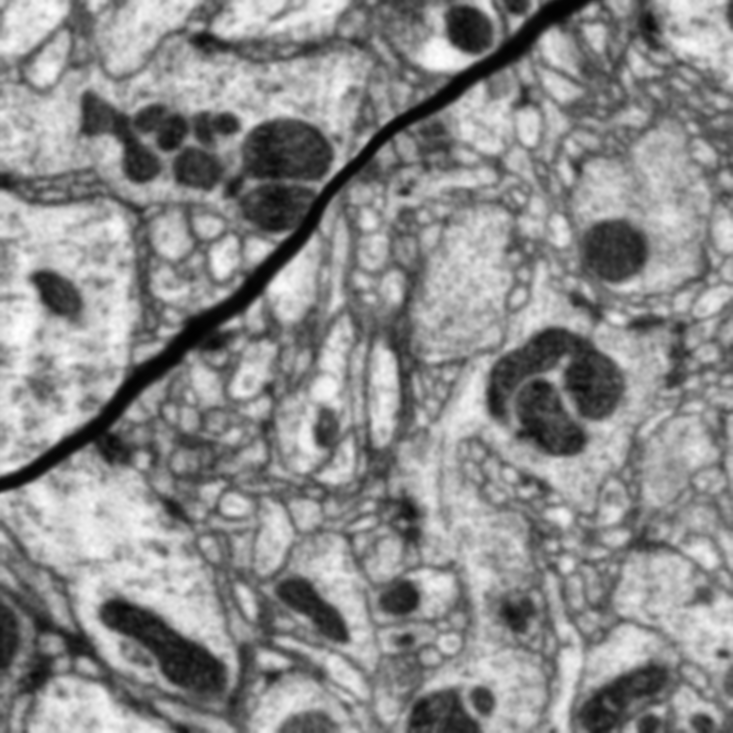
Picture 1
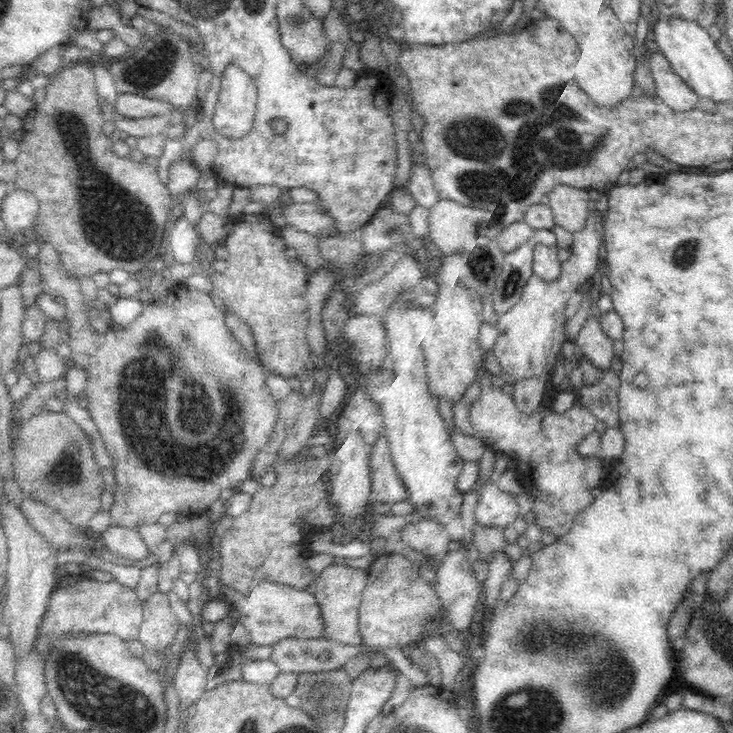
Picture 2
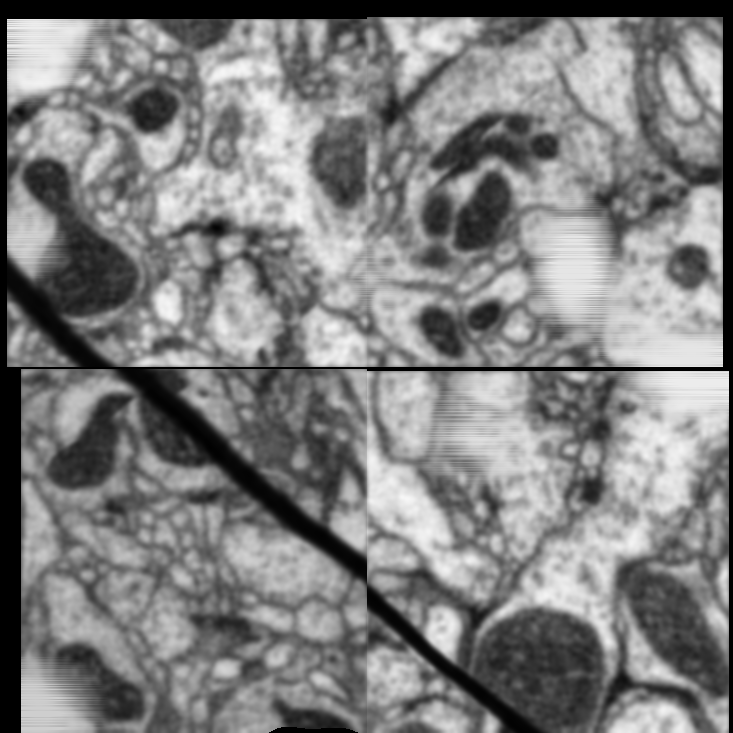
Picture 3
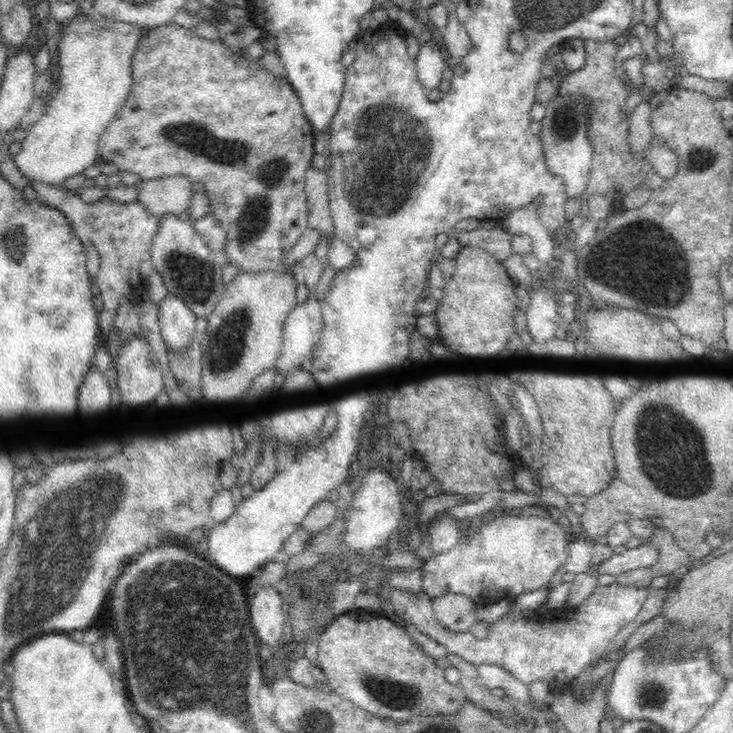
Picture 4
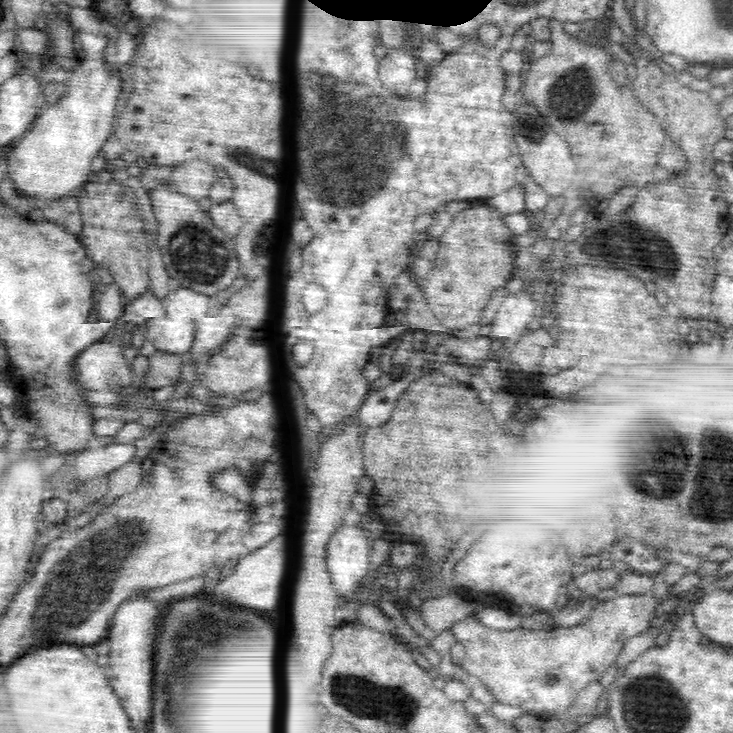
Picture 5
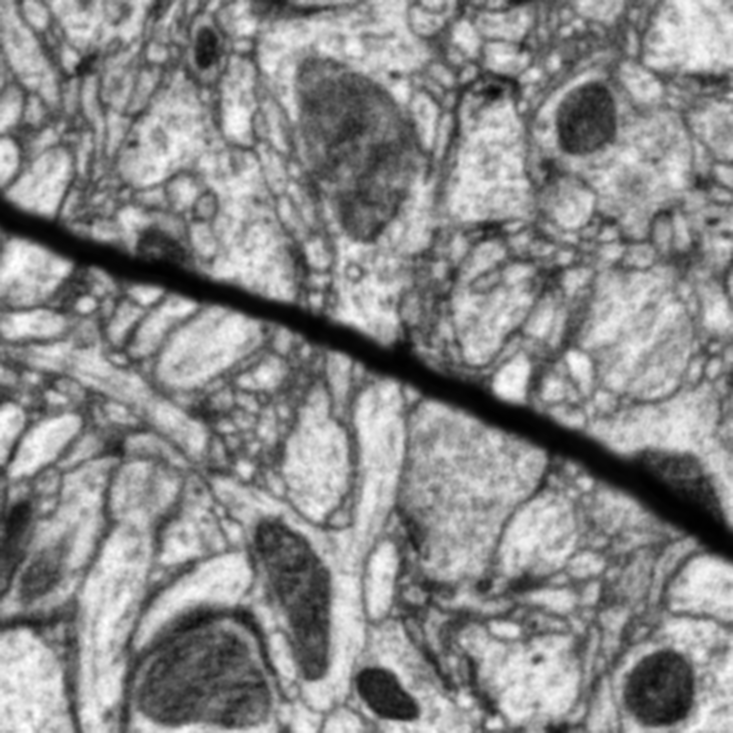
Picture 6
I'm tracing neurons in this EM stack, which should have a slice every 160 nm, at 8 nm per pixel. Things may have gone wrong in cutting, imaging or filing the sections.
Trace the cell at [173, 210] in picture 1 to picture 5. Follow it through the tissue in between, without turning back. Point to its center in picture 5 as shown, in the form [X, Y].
[192, 179]

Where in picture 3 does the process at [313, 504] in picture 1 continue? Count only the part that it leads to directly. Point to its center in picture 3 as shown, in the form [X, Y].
[381, 553]

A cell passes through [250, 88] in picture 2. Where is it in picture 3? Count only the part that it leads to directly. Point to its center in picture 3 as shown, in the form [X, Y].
[221, 144]

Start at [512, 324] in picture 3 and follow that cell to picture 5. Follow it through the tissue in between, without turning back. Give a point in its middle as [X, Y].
[187, 307]

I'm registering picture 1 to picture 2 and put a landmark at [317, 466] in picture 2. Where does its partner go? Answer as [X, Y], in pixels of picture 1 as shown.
[416, 455]

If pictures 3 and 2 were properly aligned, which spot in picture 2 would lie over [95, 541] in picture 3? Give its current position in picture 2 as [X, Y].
[84, 553]

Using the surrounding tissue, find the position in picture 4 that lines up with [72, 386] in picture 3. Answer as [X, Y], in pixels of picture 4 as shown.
[721, 405]

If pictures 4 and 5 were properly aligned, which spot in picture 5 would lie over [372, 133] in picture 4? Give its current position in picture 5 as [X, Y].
[330, 120]

